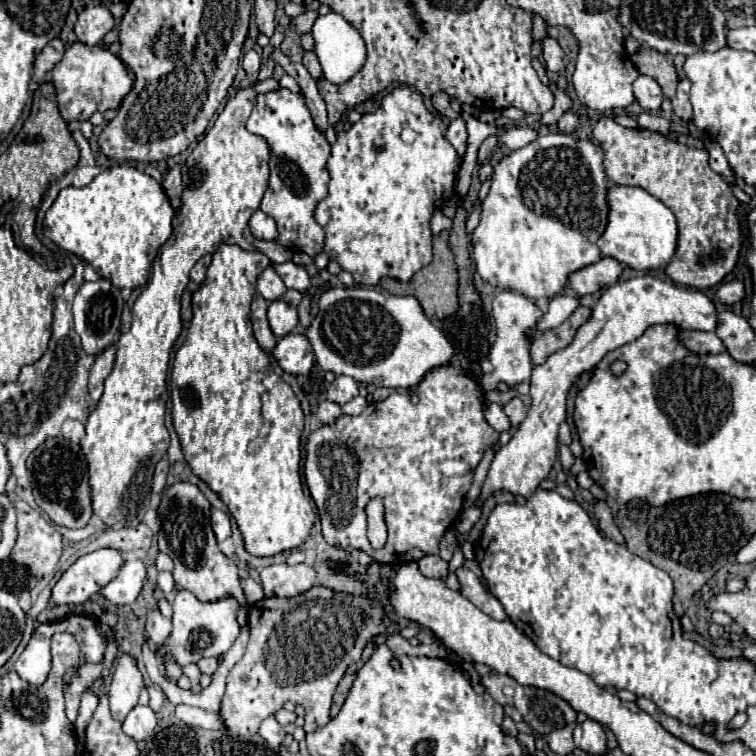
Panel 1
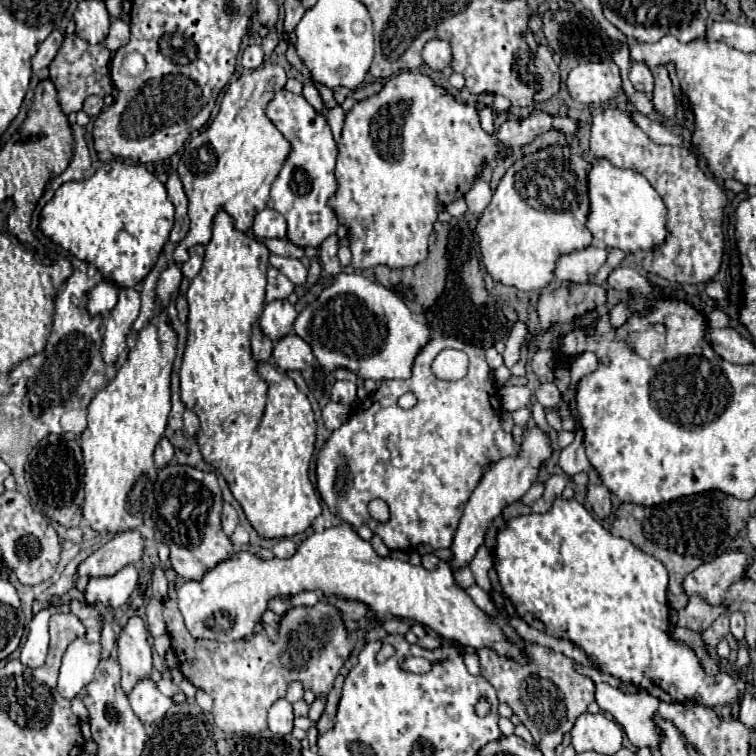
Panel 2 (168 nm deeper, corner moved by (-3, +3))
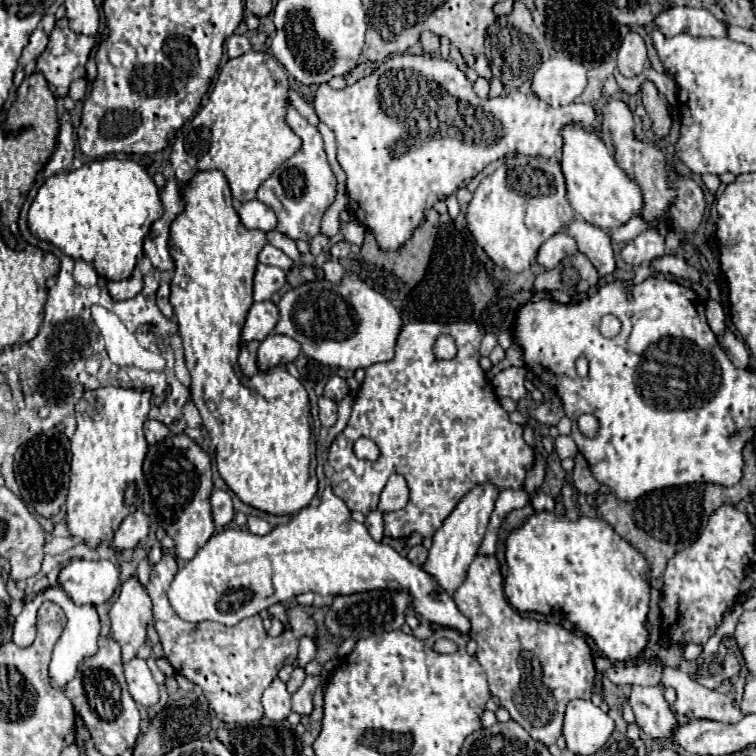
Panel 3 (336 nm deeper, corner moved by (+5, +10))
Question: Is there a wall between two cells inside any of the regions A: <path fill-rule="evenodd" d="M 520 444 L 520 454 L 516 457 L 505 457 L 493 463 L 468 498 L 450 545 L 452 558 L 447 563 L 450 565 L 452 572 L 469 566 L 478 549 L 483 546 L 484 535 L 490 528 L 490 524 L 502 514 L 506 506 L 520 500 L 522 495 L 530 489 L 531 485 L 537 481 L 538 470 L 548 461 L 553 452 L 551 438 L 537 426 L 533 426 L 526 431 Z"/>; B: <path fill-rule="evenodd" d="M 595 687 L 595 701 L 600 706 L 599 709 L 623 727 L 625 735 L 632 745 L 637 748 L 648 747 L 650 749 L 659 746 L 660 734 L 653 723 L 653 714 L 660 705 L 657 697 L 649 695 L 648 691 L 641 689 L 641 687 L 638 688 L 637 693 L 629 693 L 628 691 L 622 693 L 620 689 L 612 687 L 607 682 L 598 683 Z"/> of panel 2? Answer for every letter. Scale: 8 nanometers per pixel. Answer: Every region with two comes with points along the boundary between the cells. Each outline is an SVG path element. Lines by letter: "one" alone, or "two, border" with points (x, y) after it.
A: one
B: one

